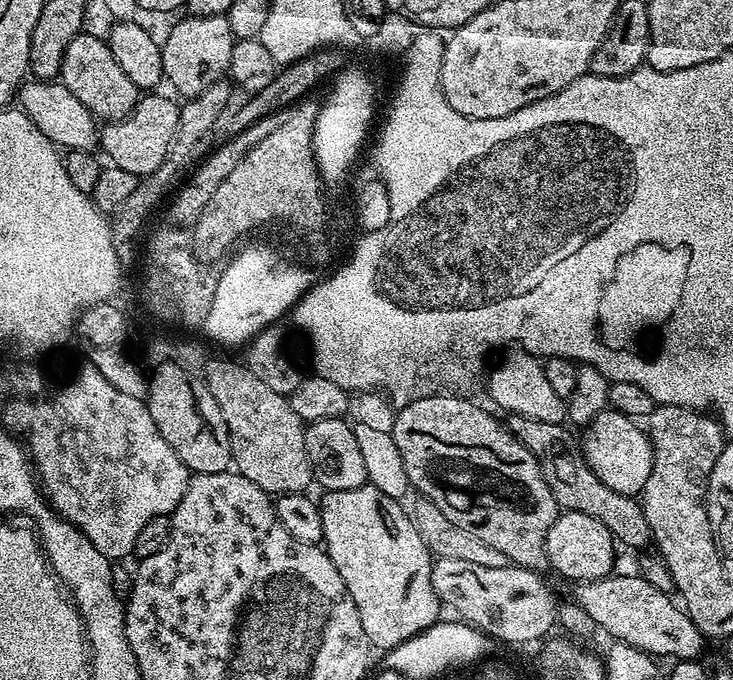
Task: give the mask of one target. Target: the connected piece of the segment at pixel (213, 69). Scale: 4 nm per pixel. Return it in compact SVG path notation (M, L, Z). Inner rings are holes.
M188 14L185 17L185 20L180 18L175 21L173 29L170 30L169 38L160 46L160 53L162 54L162 66L164 67L164 80L167 83L172 83L181 92L181 97L191 98L202 94L210 85L221 83L225 79L232 61L234 37L230 30L227 15L193 16Z

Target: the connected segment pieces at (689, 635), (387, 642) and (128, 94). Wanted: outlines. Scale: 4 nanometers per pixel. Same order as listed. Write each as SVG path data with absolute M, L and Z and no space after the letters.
M613 574L610 576L604 576L600 580L586 580L577 583L575 588L575 603L580 604L582 606L582 610L586 610L586 614L590 614L590 618L594 618L596 627L601 633L609 632L609 634L613 636L611 638L613 641L634 646L638 650L648 653L648 655L653 658L661 658L660 656L673 656L671 659L673 661L679 662L681 660L700 660L701 657L703 657L702 654L704 652L704 644L706 645L706 638L702 635L702 633L700 633L698 626L694 621L691 620L691 618L689 618L688 613L684 611L683 607L681 607L681 605L677 603L675 599L672 601L671 598L668 597L658 585L651 584L650 581L643 580L643 578L640 576L619 576L619 574Z
M370 483L354 490L324 492L322 498L324 500L319 501L324 531L322 544L338 574L342 574L342 582L346 582L346 590L354 598L354 606L358 606L358 618L362 618L362 630L369 645L373 649L394 649L439 621L442 605L432 581L434 557L424 545L411 515L403 508L405 505L382 494L382 490Z
M81 31L80 35L70 42L70 46L66 46L66 54L62 54L58 80L100 122L124 120L135 110L142 95L141 88L134 86L134 82L130 82L130 77L124 73L122 66L114 62L114 54L110 54L107 39L91 36L86 31Z

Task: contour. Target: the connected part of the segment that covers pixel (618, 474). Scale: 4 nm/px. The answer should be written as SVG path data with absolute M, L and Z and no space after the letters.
M605 410L596 415L583 432L582 455L590 470L594 470L594 474L603 484L610 486L610 490L639 497L652 469L652 441L648 439L647 431L626 414Z

